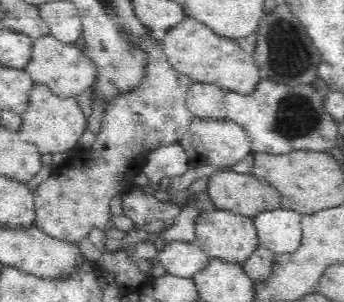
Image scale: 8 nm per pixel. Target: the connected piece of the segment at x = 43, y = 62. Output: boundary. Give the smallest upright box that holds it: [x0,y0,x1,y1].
[23,34,98,97]

